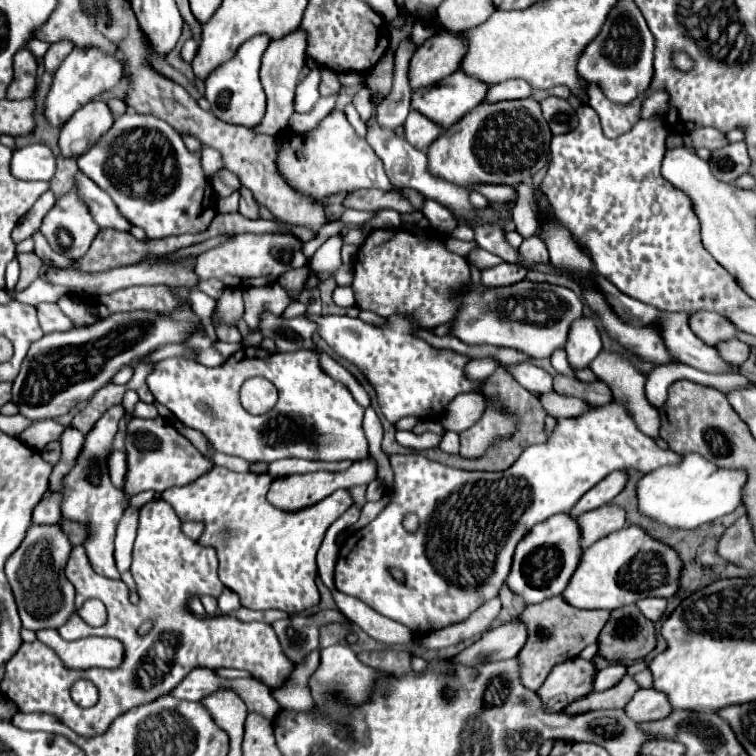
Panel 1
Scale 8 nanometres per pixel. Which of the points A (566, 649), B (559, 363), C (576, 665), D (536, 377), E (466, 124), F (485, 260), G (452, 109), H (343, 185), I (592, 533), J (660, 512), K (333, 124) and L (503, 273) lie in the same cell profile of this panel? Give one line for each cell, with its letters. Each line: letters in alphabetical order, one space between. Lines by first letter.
A
B
C
D
E
F
G
H K
I
J
L

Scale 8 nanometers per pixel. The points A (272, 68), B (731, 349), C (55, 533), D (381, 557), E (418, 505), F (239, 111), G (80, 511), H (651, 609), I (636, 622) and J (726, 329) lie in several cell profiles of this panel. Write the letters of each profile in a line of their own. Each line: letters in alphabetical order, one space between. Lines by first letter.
A
B
C
D E
F
G
H
I
J

